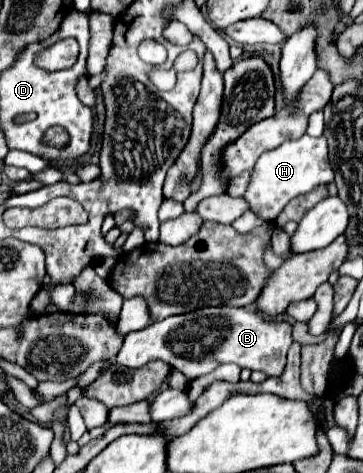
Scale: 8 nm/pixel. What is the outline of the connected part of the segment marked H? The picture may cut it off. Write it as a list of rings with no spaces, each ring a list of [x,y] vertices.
[[[303,134],[297,140],[287,140],[275,150],[265,152],[253,170],[253,180],[245,192],[245,200],[249,202],[249,208],[265,222],[273,222],[277,214],[283,210],[283,206],[311,190],[315,190],[319,184],[333,182],[333,168],[329,162],[329,150],[327,150],[327,138],[319,136],[313,138],[309,134]]]

